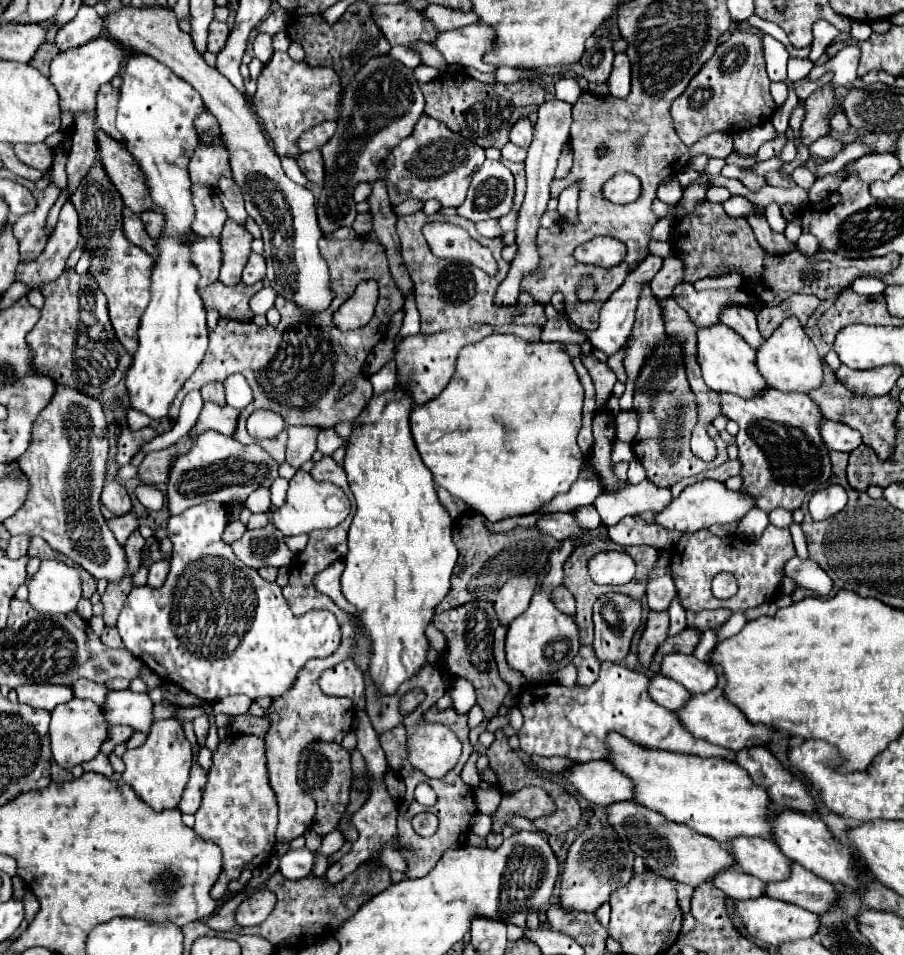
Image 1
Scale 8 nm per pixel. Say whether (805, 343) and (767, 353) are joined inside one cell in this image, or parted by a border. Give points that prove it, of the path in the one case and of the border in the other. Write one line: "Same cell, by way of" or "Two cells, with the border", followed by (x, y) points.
Same cell, by way of (779, 349)

